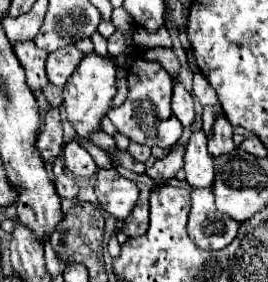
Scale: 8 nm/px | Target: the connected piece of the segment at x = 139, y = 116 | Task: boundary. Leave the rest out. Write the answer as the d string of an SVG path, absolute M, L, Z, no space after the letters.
M138 58L134 66L128 68L128 98L124 100L122 106L112 108L108 112L108 118L112 120L116 130L128 136L132 142L144 146L170 148L178 142L182 134L182 124L170 110L170 98L172 98L170 74L158 62L148 62Z

